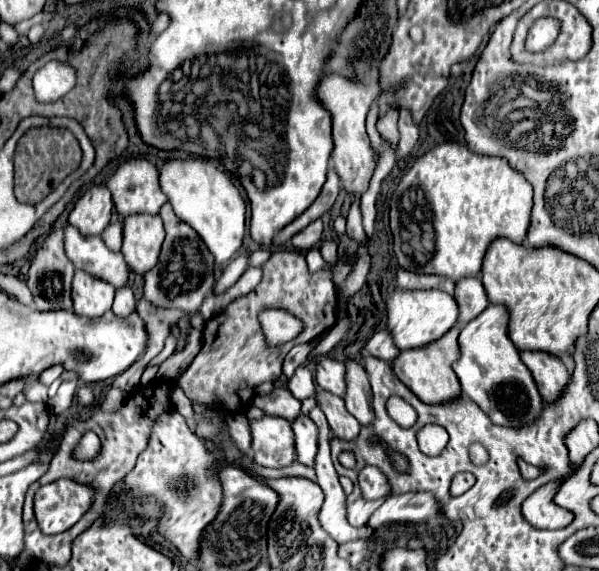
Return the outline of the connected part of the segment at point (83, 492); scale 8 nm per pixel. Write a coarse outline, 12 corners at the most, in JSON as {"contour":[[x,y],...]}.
{"contour":[[70,479],[38,489],[44,535],[72,529],[94,505],[94,489]]}

